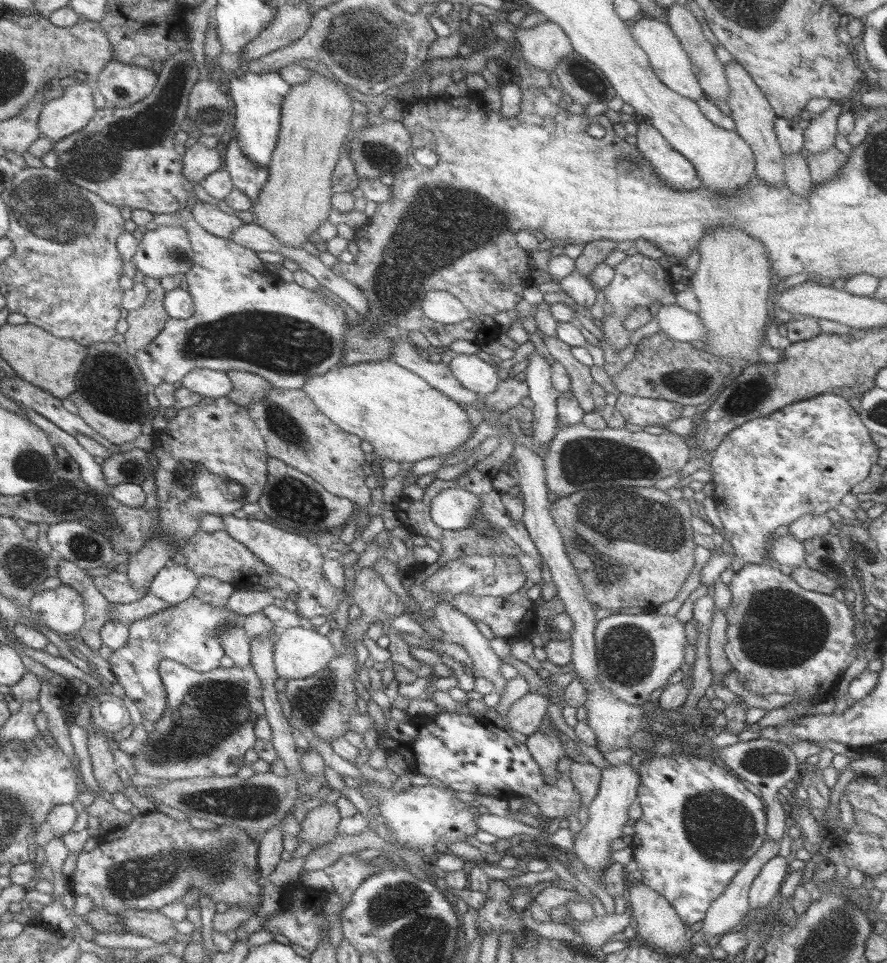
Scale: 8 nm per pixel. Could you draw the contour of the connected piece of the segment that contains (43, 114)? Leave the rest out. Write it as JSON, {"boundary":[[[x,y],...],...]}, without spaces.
{"boundary":[[[78,81],[78,84],[65,88],[60,98],[44,103],[38,118],[40,137],[56,143],[87,126],[96,113],[92,85]]]}

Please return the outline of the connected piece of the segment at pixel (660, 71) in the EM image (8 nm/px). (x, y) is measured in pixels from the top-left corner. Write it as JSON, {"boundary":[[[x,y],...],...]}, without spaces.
{"boundary":[[[645,16],[637,21],[631,21],[630,27],[631,35],[637,42],[637,45],[647,54],[650,66],[656,73],[656,77],[668,89],[688,98],[688,100],[694,100],[694,102],[705,96],[698,84],[688,53],[685,51],[685,48],[682,48],[681,42],[667,23]]]}

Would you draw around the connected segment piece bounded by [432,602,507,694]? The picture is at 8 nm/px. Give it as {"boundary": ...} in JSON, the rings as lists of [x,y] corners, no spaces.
{"boundary":[[[438,603],[434,609],[434,626],[444,633],[446,643],[458,644],[472,659],[473,676],[486,678],[494,684],[494,690],[503,694],[507,680],[500,673],[502,661],[484,638],[471,618],[466,617],[450,603]]]}

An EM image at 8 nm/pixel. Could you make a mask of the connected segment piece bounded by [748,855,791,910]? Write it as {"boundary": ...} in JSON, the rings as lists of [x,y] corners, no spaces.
{"boundary":[[[779,855],[764,864],[748,891],[750,908],[756,910],[770,903],[776,904],[780,896],[780,887],[790,872],[786,858]]]}

